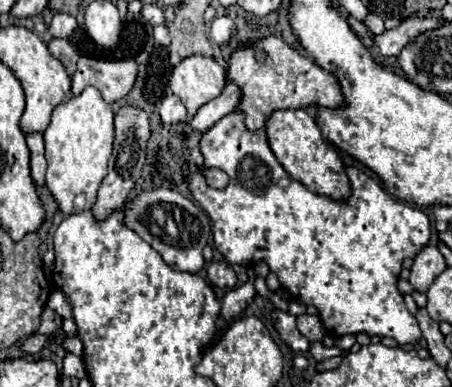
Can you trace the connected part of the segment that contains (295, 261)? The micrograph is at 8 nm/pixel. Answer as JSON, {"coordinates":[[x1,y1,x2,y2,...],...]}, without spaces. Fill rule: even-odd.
{"coordinates":[[240,111,222,117,212,129,208,129,202,135,200,149,204,155,204,167,190,177,188,189,200,207,210,215,214,245,228,259,228,263,250,267,266,261,292,301,318,309,324,331,334,339,366,333,368,337,392,337,400,345,418,345,422,333,416,317,410,315,404,305,404,297,398,291,398,275,402,259,412,259,420,247,430,241,430,221,420,209,394,199,378,181,364,175,364,171,356,167,346,169,352,189,348,199,336,201,332,197,312,193,302,183,294,181,278,163,268,147,264,129,248,131,244,127,244,115],[208,167,218,167,230,177,226,189,212,189,206,183,204,173]]}

